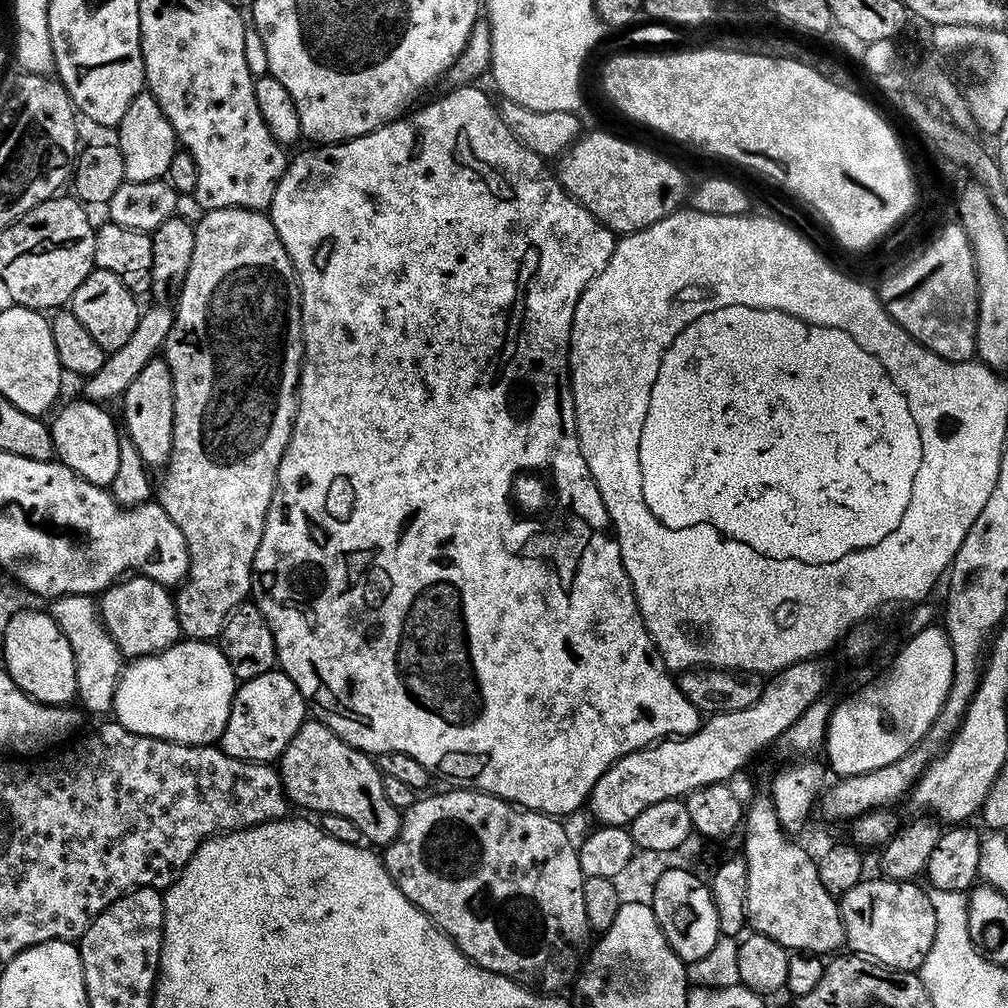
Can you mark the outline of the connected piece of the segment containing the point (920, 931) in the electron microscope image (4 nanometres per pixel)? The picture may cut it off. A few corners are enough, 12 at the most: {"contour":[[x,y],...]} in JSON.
{"contour":[[865,879],[842,897],[847,947],[919,973],[936,942],[932,897]]}

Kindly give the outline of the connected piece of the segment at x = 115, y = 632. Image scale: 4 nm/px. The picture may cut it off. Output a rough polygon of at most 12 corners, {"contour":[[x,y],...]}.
{"contour":[[140,574],[102,596],[121,653],[153,656],[181,643],[176,602]]}

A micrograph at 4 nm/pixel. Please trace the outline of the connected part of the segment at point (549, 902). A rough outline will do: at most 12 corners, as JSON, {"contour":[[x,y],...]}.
{"contour":[[417,799],[388,872],[460,951],[544,994],[594,936],[559,819]]}

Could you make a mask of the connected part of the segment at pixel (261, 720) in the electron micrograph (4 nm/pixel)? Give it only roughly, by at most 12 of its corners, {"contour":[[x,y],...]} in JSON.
{"contour":[[283,670],[239,685],[222,750],[271,765],[309,719]]}

